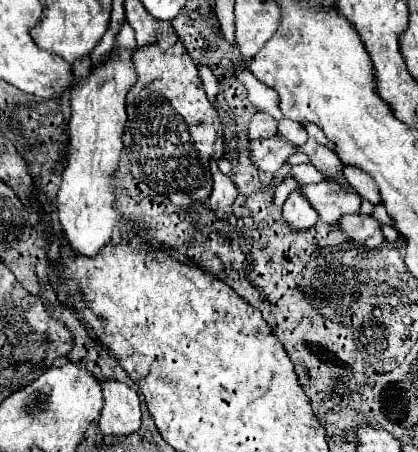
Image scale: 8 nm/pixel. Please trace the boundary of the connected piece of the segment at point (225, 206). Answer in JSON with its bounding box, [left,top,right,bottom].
[209,160,237,218]

